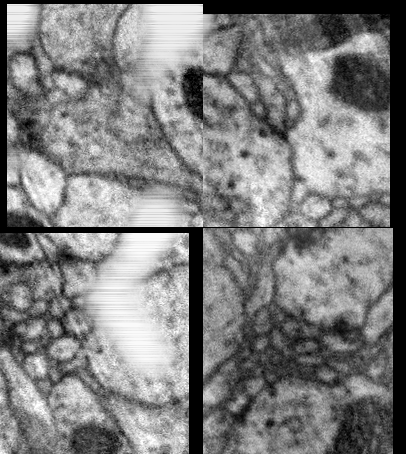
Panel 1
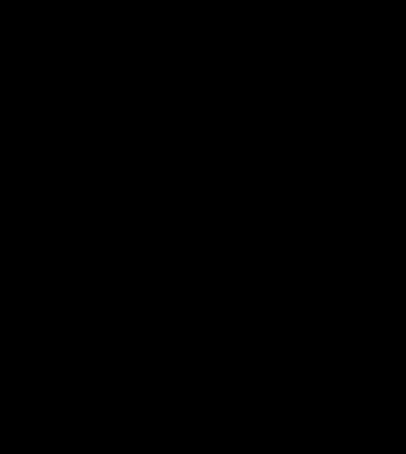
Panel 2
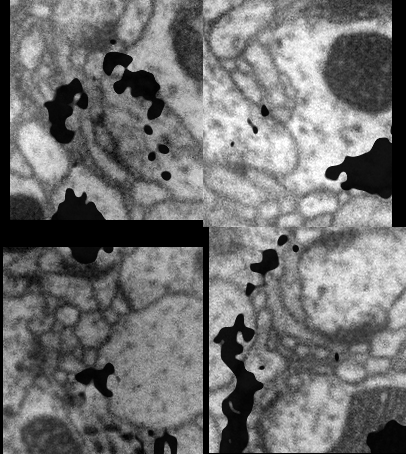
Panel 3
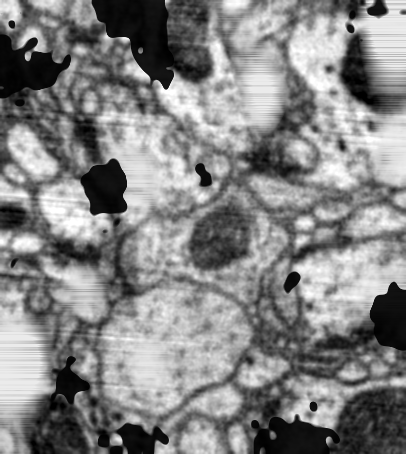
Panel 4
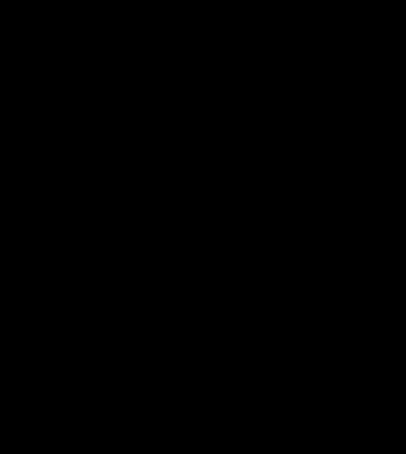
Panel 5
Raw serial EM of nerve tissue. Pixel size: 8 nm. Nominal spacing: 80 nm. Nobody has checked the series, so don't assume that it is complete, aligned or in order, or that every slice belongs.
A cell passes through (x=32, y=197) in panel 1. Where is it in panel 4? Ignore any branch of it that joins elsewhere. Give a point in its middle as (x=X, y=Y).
(x=22, y=145)

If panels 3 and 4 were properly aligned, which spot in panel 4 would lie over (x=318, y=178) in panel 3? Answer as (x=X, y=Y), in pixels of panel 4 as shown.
(x=332, y=178)

